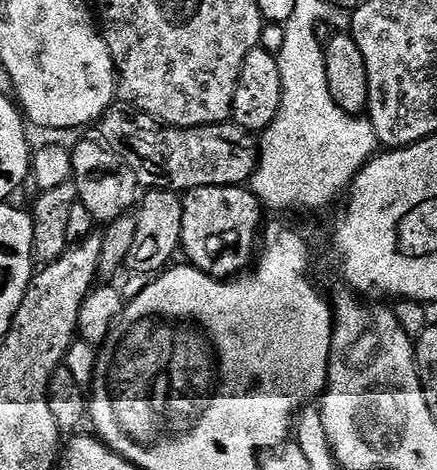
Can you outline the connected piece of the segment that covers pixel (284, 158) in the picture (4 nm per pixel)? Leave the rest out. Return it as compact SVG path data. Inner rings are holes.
M291 23L286 26L283 44L277 50L279 77L282 90L279 111L266 131L262 132L263 148L257 151L257 166L249 180L249 190L264 208L270 203L291 203L291 199L303 199L303 203L323 203L335 187L346 188L359 170L376 154L377 140L366 118L354 119L338 107L336 96L327 88L327 60L324 48L312 28Z

